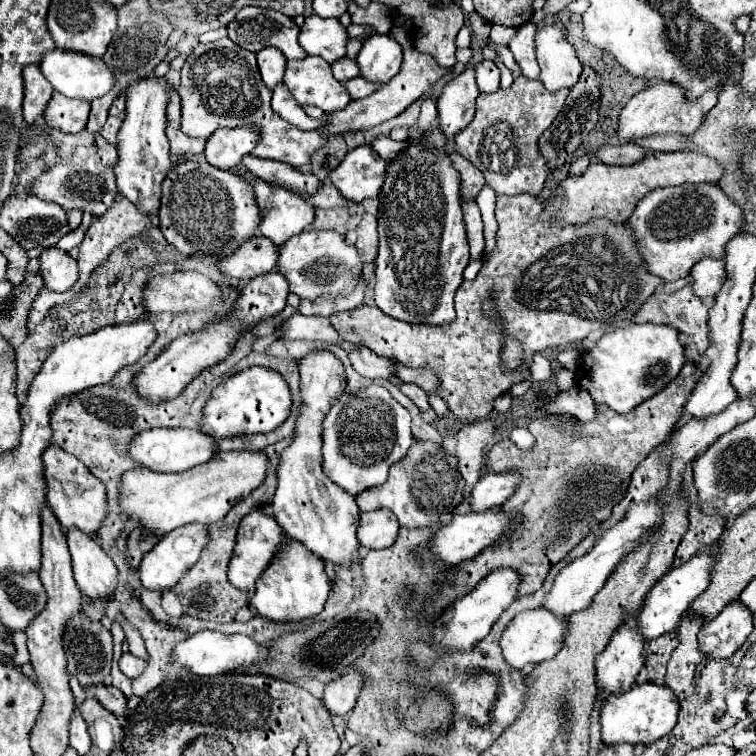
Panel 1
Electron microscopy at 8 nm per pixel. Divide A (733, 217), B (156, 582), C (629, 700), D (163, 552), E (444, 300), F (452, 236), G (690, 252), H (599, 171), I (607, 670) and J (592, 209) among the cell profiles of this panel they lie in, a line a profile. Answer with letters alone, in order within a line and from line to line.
A G
B D
C
E F
H J
I

